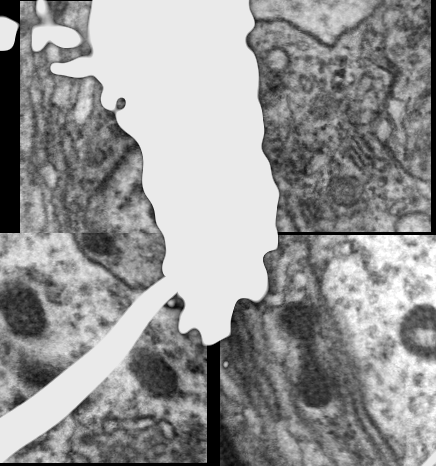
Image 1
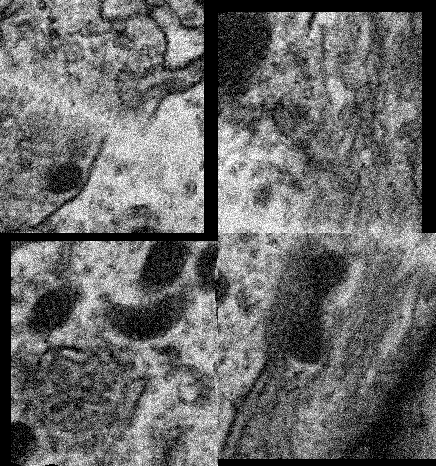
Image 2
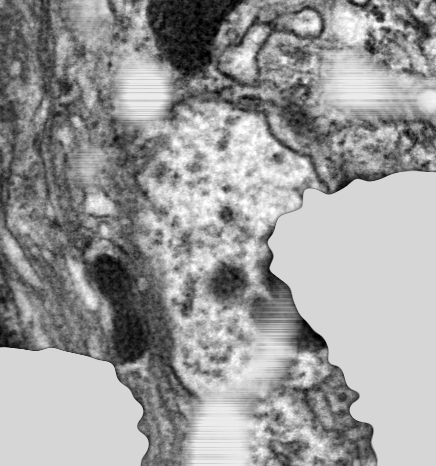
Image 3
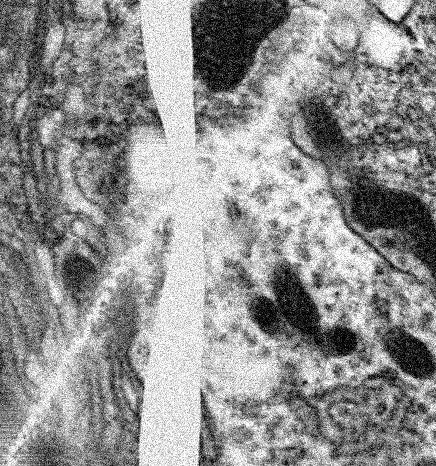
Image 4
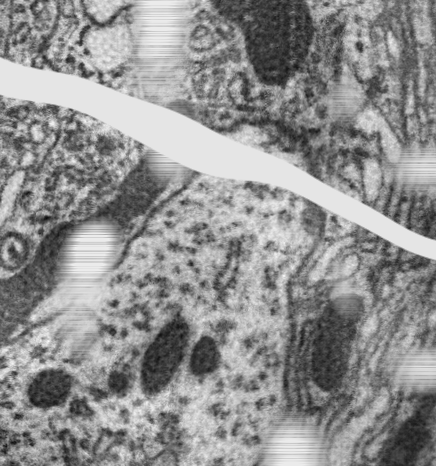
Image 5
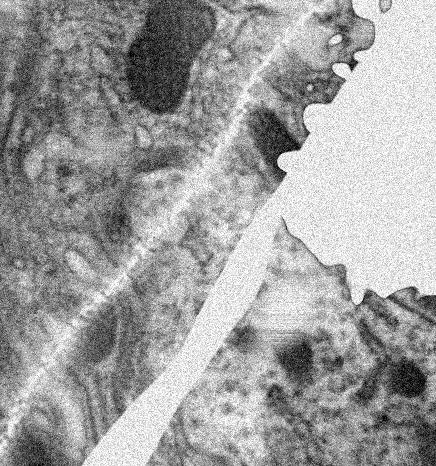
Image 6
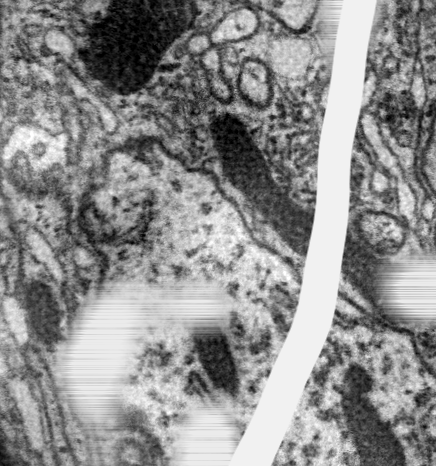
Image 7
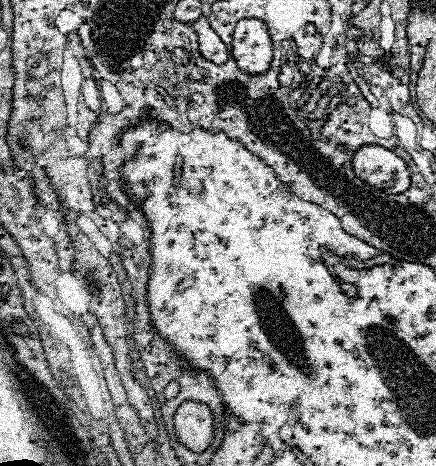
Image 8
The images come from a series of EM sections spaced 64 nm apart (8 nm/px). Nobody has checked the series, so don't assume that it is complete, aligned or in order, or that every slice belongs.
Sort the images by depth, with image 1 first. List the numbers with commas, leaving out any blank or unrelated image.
1, 2, 3, 4, 5, 6, 7, 8

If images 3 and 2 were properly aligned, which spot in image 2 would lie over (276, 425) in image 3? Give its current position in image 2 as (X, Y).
(173, 412)

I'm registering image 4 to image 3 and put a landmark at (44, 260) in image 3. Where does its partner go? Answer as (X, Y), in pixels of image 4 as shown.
(13, 248)

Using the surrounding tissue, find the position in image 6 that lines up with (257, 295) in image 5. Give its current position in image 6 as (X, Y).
(174, 271)

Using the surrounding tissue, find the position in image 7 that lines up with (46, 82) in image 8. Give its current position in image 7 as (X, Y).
(37, 101)

